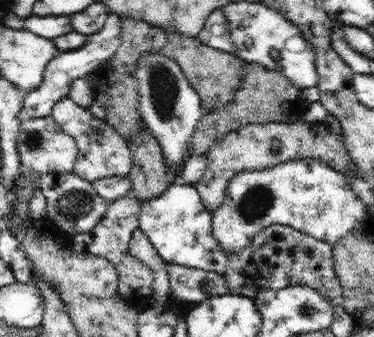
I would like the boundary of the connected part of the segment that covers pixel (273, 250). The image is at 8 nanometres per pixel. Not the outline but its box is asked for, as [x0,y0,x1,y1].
[224,225,343,300]

